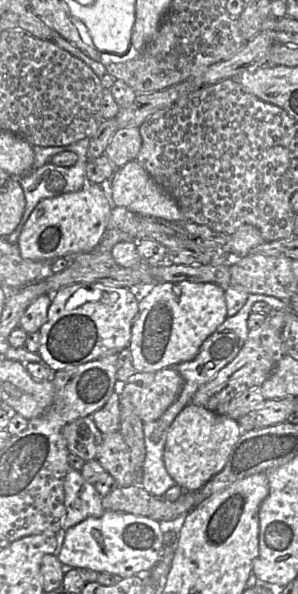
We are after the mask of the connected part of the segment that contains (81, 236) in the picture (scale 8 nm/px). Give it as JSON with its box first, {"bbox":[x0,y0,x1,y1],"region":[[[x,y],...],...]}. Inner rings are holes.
{"bbox":[17,183,113,260],"region":[[[88,183],[83,190],[41,200],[25,222],[17,239],[20,255],[28,260],[55,260],[74,253],[89,253],[101,241],[113,205],[102,186]]]}

